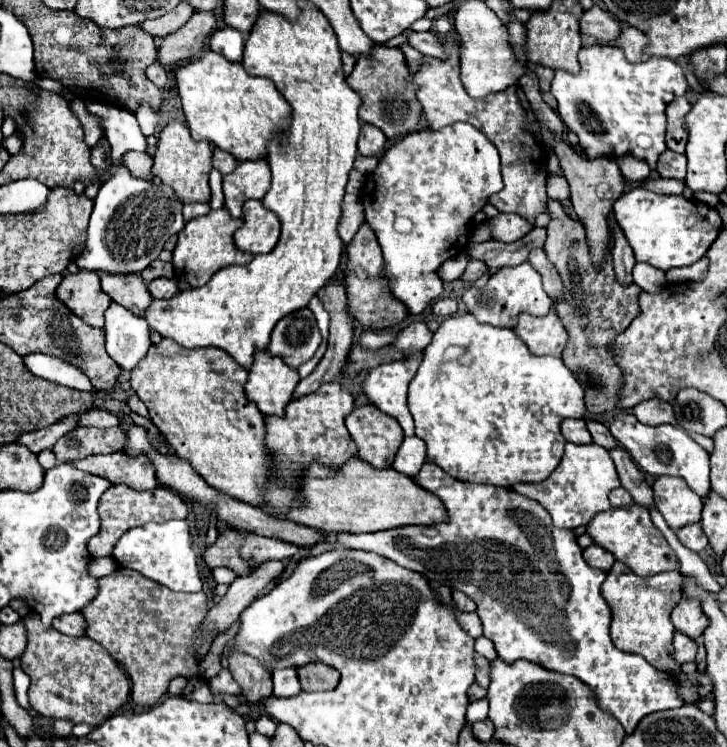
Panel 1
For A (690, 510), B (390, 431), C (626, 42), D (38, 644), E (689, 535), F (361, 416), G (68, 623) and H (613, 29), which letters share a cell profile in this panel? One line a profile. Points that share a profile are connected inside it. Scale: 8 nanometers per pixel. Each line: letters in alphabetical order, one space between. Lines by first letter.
A
B F
C
D
E
G
H

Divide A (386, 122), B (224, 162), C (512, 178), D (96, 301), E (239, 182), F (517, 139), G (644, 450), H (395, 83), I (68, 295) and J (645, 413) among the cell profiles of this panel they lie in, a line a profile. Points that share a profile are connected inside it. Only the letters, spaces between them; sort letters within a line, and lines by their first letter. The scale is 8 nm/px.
A H
B
C F
D I
E
G
J

